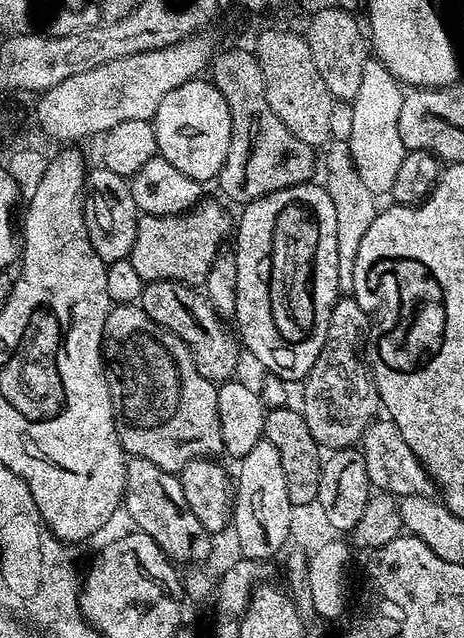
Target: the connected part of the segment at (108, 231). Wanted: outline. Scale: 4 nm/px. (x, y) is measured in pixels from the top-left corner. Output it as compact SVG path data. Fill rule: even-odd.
M96 166L93 172L91 169L84 178L84 217L90 246L94 246L98 258L102 258L105 264L110 265L131 257L138 213L132 185L125 177L103 166Z

